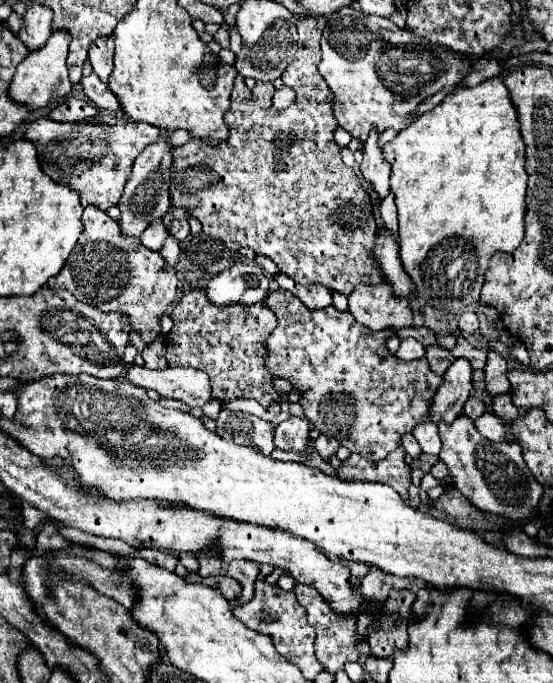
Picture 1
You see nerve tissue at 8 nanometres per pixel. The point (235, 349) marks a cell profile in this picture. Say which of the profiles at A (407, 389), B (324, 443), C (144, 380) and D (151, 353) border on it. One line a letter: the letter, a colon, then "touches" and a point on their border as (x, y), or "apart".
A: touches (267, 336)
B: apart
C: touches (201, 371)
D: touches (166, 352)

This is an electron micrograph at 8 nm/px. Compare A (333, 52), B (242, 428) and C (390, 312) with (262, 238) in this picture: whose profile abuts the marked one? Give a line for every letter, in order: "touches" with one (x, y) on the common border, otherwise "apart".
A: touches (321, 74)
B: apart
C: touches (365, 283)

